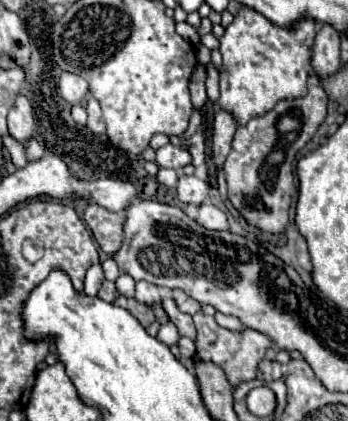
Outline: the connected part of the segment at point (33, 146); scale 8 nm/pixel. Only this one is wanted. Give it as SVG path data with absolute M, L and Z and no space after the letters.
M34 138L26 145L26 157L28 161L39 160L44 154L43 146Z

